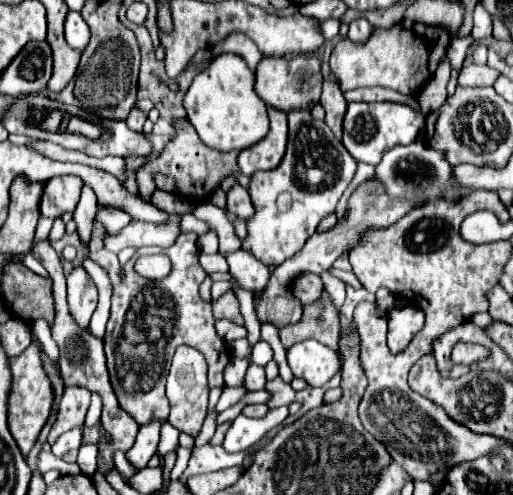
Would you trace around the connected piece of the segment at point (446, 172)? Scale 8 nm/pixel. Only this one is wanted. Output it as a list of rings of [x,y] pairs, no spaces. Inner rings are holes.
[[[414,141],[410,145],[398,145],[394,149],[390,149],[380,165],[376,167],[376,177],[386,185],[386,191],[390,197],[398,197],[398,199],[434,199],[434,197],[444,197],[446,201],[454,201],[452,199],[452,187],[450,187],[450,179],[452,179],[452,167],[446,163],[444,155],[434,151],[430,145],[422,143],[422,141]]]

